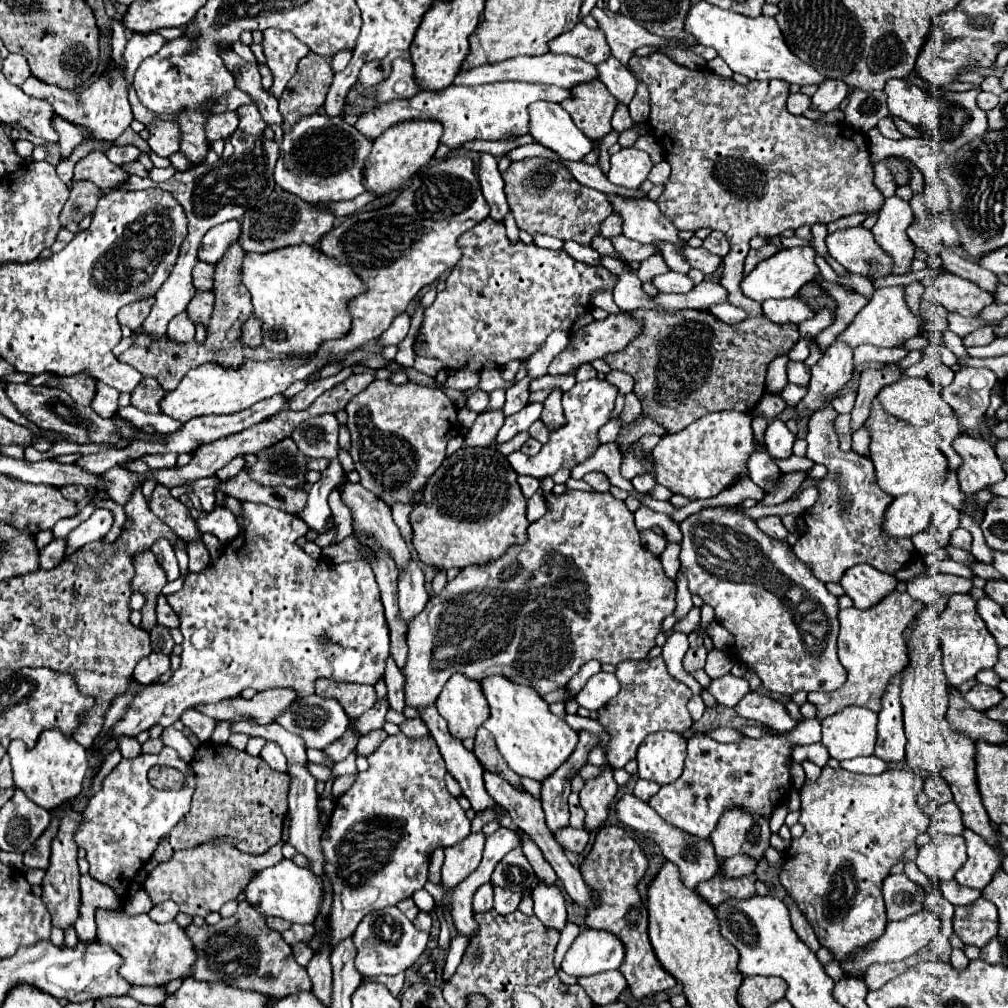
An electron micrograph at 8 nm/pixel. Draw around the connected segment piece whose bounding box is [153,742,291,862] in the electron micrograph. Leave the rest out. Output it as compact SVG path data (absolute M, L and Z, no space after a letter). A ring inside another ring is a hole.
M205 742L201 746L195 750L191 760L191 770L195 774L191 810L159 842L153 852L153 860L167 862L177 850L195 848L215 838L255 856L279 844L283 820L287 816L287 792L291 782L289 776L269 768L263 758L253 758L247 752L231 748L229 744Z

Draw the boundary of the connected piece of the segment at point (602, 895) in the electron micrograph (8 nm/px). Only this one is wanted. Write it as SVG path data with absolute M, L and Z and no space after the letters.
M603 826L597 832L593 850L581 866L583 880L591 888L593 898L597 900L597 904L591 906L591 912L587 912L585 926L593 930L607 930L623 942L625 958L619 972L625 976L635 1000L641 1000L657 992L665 992L675 986L675 980L671 978L671 974L667 974L661 968L657 956L653 956L655 952L647 936L647 906L643 904L635 888L641 876L645 874L645 870L647 870L647 858L641 846L633 842L627 836L627 832L617 826Z

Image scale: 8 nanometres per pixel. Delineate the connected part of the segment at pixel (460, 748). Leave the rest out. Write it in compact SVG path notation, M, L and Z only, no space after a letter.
M433 704L425 706L425 708L419 708L419 716L421 720L425 722L425 726L429 728L429 734L433 736L433 740L437 742L437 748L445 760L445 766L447 766L447 772L459 782L461 786L461 792L463 796L471 802L471 808L475 812L483 812L483 810L501 810L499 804L495 804L495 800L491 800L491 796L487 796L487 790L483 788L483 768L479 768L479 762L475 760L475 754L465 750L465 746L461 744L461 740L455 740L449 730L447 730L447 720L443 716L439 716L439 712L433 708Z

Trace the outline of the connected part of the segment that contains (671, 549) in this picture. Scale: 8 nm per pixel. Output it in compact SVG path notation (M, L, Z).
M667 542L665 550L659 558L661 564L663 564L665 574L667 574L671 580L677 580L677 572L679 572L679 546Z

